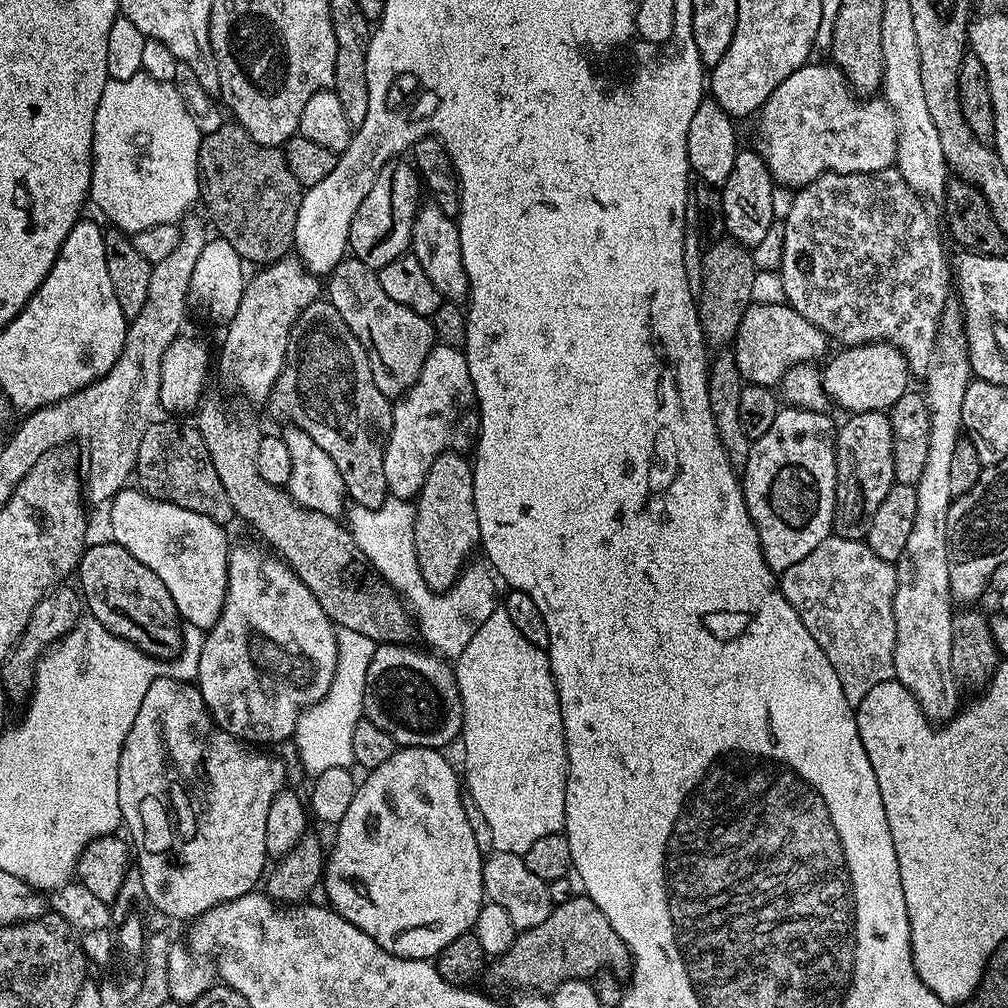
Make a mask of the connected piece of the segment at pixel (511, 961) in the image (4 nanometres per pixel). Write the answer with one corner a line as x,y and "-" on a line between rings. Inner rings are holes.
574,894
566,902
555,905
546,922
520,932
510,950
506,950
491,961
486,976
496,984
505,984
508,988
520,988
516,990
523,990
528,994
551,994
555,988
562,986
562,982
588,980
601,970
613,972
615,976
621,978
627,977
631,967
632,955
628,953
628,947
624,945
622,938
618,938
614,926
610,926
606,914
602,914
602,910
594,906
589,896

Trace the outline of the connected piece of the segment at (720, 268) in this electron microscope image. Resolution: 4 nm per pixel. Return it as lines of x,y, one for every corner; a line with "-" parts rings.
731,238
713,241
703,251
701,292
697,297
697,312
705,345
712,350
729,347
736,338
742,315
753,303
754,278
758,271
749,249

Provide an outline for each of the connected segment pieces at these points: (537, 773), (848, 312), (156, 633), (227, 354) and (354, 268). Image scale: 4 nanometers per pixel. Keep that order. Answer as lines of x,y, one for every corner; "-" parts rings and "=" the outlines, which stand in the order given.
498,610
478,626
478,634
470,638
466,650
462,650
460,656
455,657
454,671
458,690
462,698
462,710
464,711
464,727
462,729
462,741
464,740
464,772
462,768
462,780
466,785
467,795
474,798
478,810
486,817
486,823
490,825
490,834
494,838
493,849
498,852
512,852
516,856
523,856
538,838
546,838
546,834
564,831
564,819
566,818
566,778
568,777
568,755
566,754
566,742
564,741
564,727
562,726
562,710
556,693
556,683
552,677
552,667
548,661
548,653
545,649
534,646
522,638
522,630
510,622
510,614
=
893,167
877,172
859,172
858,174
838,174
827,172
822,174
814,182
804,185
795,193
792,205
788,208
788,217
782,220
784,225
785,240
781,248
781,258
778,261
778,271
784,287
784,299
806,322
810,322
818,330
822,330
825,336
836,340
840,346
854,344
871,344
873,342
887,342
894,345
906,358
909,369
913,373
927,373
932,367
932,361
936,354
936,335
940,329
940,316
944,313
944,307
949,304
948,284
950,288
950,262
948,264
944,254
944,242
940,238
940,232
928,213
929,205
916,193
902,178
900,171
=
115,542
107,543
89,543
80,556
78,588
87,611
88,608
92,611
89,612
91,619
102,622
110,634
130,642
155,660
175,660
184,647
184,630
170,590
166,590
162,578
158,578
150,566
142,566
130,550
=
298,258
275,260
261,267
256,277
249,279
244,286
241,305
231,321
226,324
228,333
224,336
224,345
220,348
220,372
232,388
244,388
244,392
260,406
267,405
269,396
283,374
284,359
288,350
288,340
296,320
314,301
321,299
322,280
315,272
308,271
=
355,258
341,260
327,277
326,296
354,338
362,342
370,358
374,386
378,386
378,390
389,398
399,398
414,387
433,344
437,343
431,319
414,314
414,310
406,310
406,306
398,306
394,298
386,298
379,275

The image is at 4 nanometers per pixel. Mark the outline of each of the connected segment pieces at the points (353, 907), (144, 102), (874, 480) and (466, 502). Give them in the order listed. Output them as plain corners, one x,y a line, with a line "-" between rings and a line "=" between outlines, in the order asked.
397,747
396,753
382,766
371,769
365,780
361,779
356,786
354,802
350,802
350,810
341,818
340,823
335,825
336,841
332,844
332,852
327,853
322,877
322,892
328,895
327,903
342,918
346,918
358,930
370,934
382,950
386,950
395,956
401,956
407,960
432,960
454,938
467,936
476,927
476,919
480,913
481,906
486,903
484,895
484,883
482,882
482,870
484,869
485,857
478,850
478,842
474,842
474,830
470,830
470,822
466,822
466,810
462,810
462,780
452,769
450,761
444,757
443,751
434,748
405,748
=
144,72
134,74
134,78
109,80
94,114
91,203
100,207
109,225
129,234
183,220
189,215
188,207
200,200
200,138
198,126
194,126
194,118
186,110
175,84
157,82
=
882,411
854,412
847,419
844,425
836,428
836,513
832,530
835,535
847,540
864,540
878,506
882,506
882,498
890,494
893,484
896,483
892,418
887,411
=
456,450
444,452
434,458
430,474
419,496
415,497
414,507
414,550
418,566
426,586
436,592
444,592
455,584
460,573
469,563
472,551
477,551
480,542
478,514
474,510
474,478
469,457

